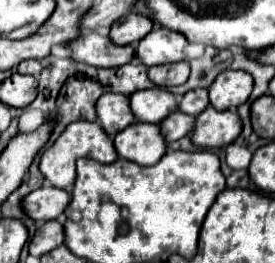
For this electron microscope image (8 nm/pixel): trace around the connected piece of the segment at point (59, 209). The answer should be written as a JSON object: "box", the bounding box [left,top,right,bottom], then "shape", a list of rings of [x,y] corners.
{"box":[22,186,70,222],"shape":[[[42,186],[30,192],[28,196],[24,196],[22,208],[34,222],[46,222],[46,220],[58,218],[64,212],[66,202],[70,202],[68,190]]]}

